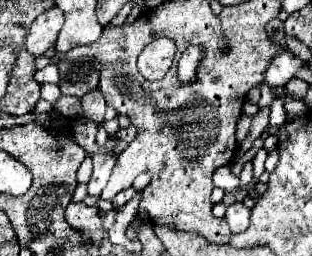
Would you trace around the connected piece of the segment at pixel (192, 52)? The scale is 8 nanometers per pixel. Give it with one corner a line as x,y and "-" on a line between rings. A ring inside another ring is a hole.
188,47
180,61
178,61
178,79
184,85
190,85
196,81
196,73
198,73
198,65
202,61
202,49
200,47

